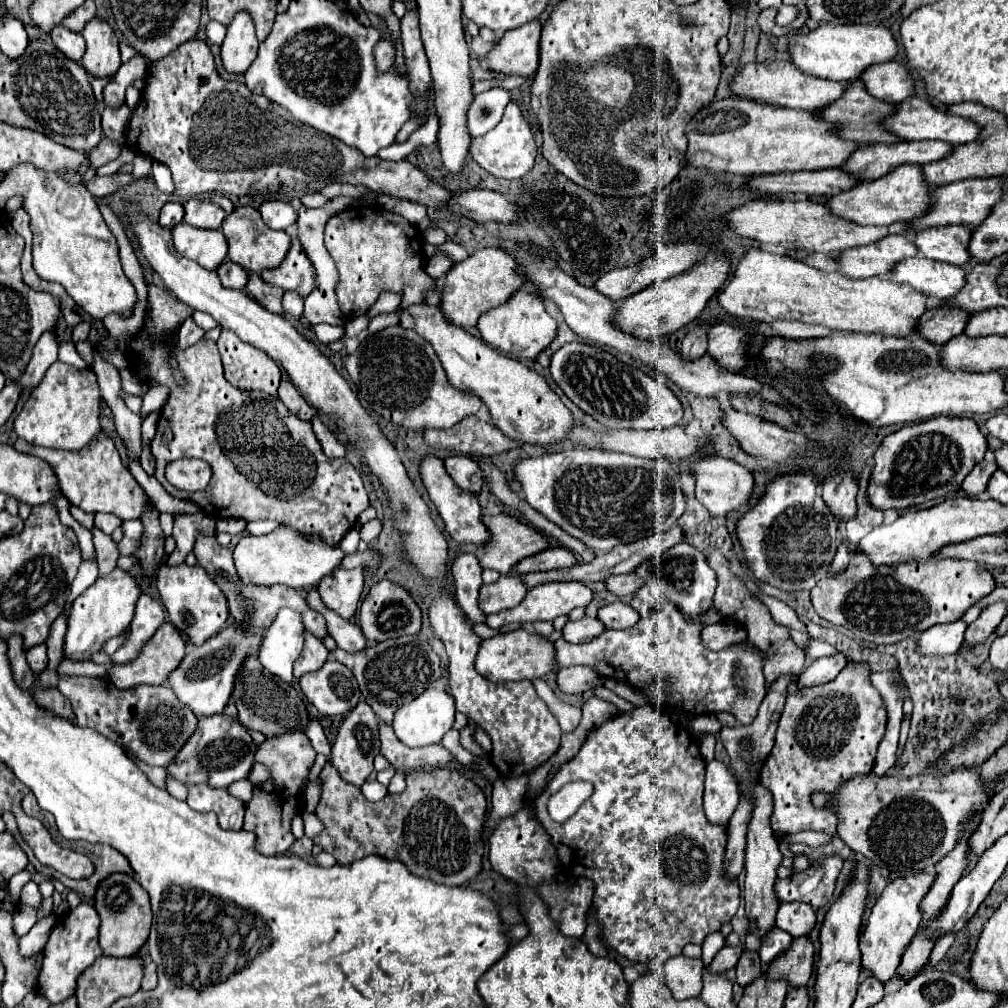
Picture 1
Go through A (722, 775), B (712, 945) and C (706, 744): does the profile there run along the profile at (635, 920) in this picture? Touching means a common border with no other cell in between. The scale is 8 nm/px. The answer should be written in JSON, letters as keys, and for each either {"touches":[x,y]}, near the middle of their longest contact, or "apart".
{"A":{"touches":[702,803]},"B":{"touches":[708,934]},"C":{"touches":[700,752]}}

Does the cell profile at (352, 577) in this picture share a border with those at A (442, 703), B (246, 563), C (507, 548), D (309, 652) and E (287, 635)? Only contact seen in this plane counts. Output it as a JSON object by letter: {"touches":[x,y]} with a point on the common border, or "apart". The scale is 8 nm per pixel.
{"A":"apart","B":{"touches":[328,576]},"C":"apart","D":"apart","E":"apart"}

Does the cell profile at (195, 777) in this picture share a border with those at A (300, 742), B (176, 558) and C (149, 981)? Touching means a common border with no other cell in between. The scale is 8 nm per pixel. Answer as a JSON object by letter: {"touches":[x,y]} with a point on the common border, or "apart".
{"A":{"touches":[254,753]},"B":"apart","C":"apart"}

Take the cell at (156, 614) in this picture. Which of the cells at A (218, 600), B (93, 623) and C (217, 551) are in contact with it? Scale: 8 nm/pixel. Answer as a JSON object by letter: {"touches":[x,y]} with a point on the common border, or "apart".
{"A":{"touches":[164,608]},"B":{"touches":[133,613]},"C":"apart"}

